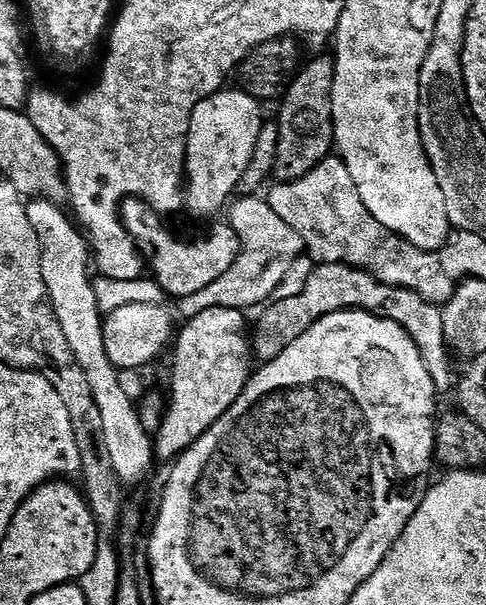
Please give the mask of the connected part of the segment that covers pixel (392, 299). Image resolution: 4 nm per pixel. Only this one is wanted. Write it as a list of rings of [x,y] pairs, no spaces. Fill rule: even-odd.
[[[321,264],[313,267],[310,282],[298,294],[281,300],[273,299],[264,309],[264,313],[256,321],[250,332],[250,343],[255,359],[267,362],[278,358],[290,342],[298,342],[314,322],[335,312],[359,310],[370,312],[383,320],[392,320],[402,328],[420,352],[424,366],[429,371],[437,389],[453,387],[452,370],[448,366],[450,347],[443,334],[443,314],[437,305],[423,300],[405,288],[394,288],[389,284],[380,284],[367,272],[351,268],[348,264]]]

